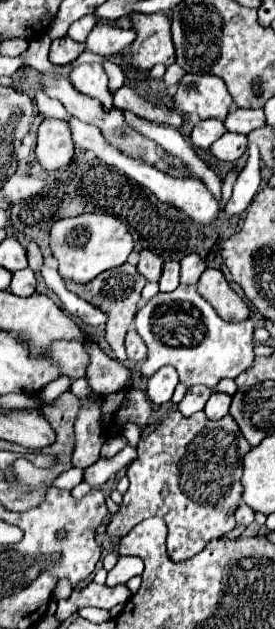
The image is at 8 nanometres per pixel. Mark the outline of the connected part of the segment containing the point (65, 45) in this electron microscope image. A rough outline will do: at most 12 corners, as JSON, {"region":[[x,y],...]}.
{"region":[[69,36],[53,40],[49,60],[57,66],[71,64],[85,44]]}

